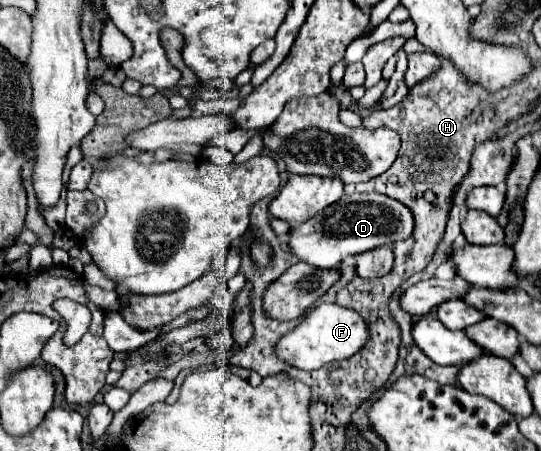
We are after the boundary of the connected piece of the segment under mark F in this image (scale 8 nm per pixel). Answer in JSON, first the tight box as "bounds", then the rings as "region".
{"bounds":[276,304,368,370],"region":[[[320,304],[306,316],[306,320],[298,328],[294,328],[278,342],[276,354],[280,360],[300,370],[318,370],[330,362],[350,358],[368,342],[368,338],[368,326],[364,318],[356,314],[356,310],[342,308],[338,304]]]}

